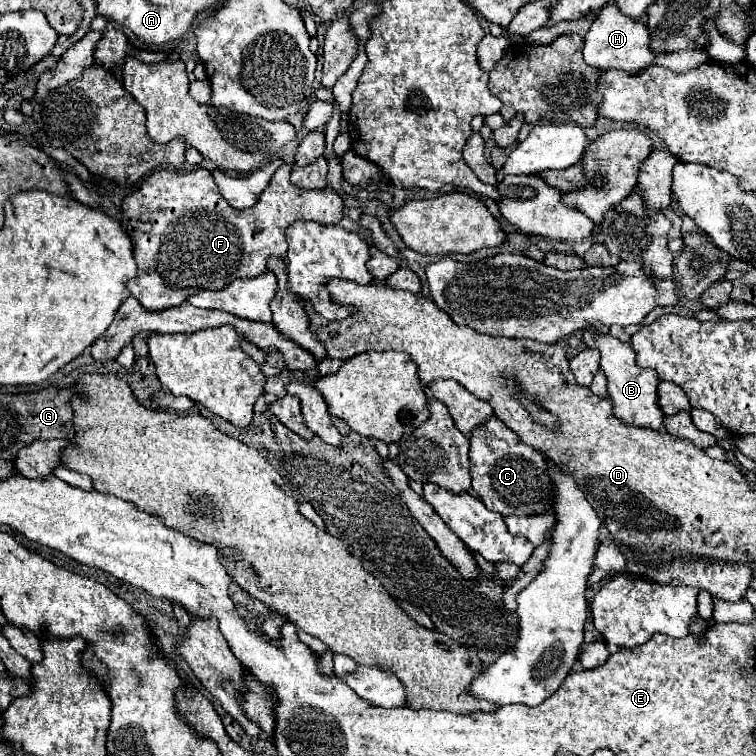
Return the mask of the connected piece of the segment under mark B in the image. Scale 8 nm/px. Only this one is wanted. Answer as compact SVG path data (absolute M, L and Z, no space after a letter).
M587 330L583 332L583 340L589 348L597 348L601 352L601 370L607 376L607 390L609 398L613 402L613 416L621 422L637 428L651 428L661 434L665 434L665 416L659 408L659 396L657 396L657 384L659 376L655 370L643 370L635 364L635 352L629 344L613 338L611 334L591 336Z

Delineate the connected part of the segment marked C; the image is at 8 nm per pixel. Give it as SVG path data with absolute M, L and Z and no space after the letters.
M491 416L475 434L471 434L471 478L473 490L483 504L501 516L535 516L555 512L555 484L549 476L549 460L523 444L513 430Z

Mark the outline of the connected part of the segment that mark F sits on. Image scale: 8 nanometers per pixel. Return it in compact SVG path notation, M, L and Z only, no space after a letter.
M289 164L279 166L267 190L259 196L259 202L247 210L231 208L219 194L213 176L205 168L197 168L187 174L157 170L147 176L131 196L123 200L123 224L127 234L131 234L133 256L137 262L137 276L127 282L127 288L149 312L175 308L183 304L187 296L201 290L221 290L235 278L255 278L267 272L269 256L285 256L285 232L295 220L339 224L343 216L345 202L335 190L299 190L297 186L291 186Z

